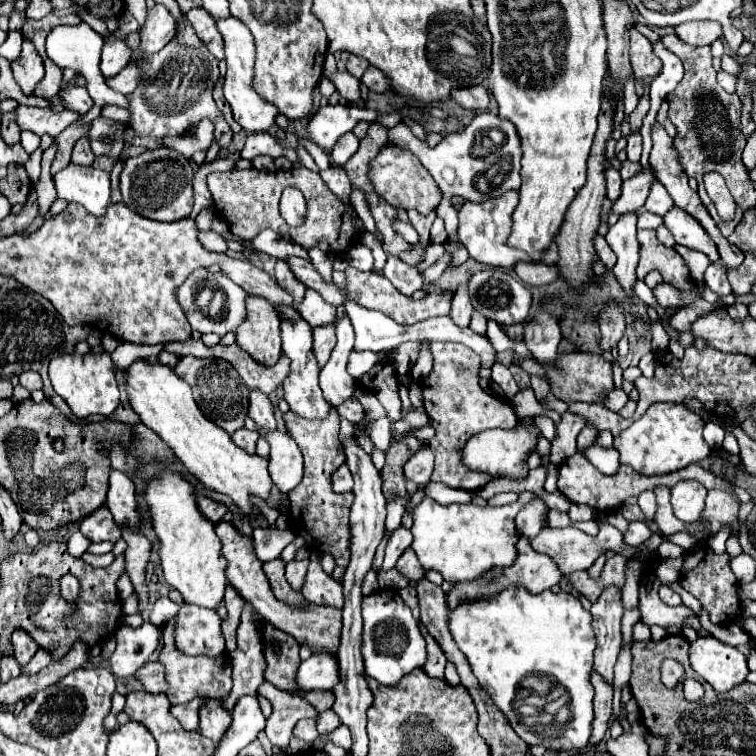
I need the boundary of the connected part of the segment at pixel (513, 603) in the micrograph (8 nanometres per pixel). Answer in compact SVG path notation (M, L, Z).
M506 588L506 592L498 594L494 600L460 604L454 612L448 612L448 616L450 632L468 658L474 676L508 718L512 718L510 712L518 682L528 674L550 676L554 684L562 686L570 696L570 720L552 742L552 748L580 750L588 744L594 696L590 672L596 640L590 628L592 616L582 608L576 596L568 592L554 594L550 590L528 594L522 588Z

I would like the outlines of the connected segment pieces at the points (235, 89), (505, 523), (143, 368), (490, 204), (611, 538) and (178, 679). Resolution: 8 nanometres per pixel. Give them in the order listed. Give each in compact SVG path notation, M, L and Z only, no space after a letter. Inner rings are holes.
M234 16L226 18L226 20L216 20L216 26L220 30L220 34L224 36L226 42L226 64L228 64L228 74L224 78L224 98L228 100L232 112L234 112L234 120L246 130L246 132L260 132L260 130L268 130L270 126L274 126L276 116L280 114L278 108L274 108L274 104L270 104L268 100L264 100L256 90L254 90L254 40L250 36L250 30L238 22Z
M522 492L520 498L510 506L478 506L478 504L450 504L442 506L432 498L424 498L422 504L412 512L414 542L412 550L426 570L436 570L448 582L474 580L482 572L514 562L516 542L520 538L514 516L522 508L522 500L530 500L532 492Z
M136 360L126 370L126 388L134 412L176 452L176 456L182 460L192 476L196 476L208 490L230 496L242 520L256 522L264 518L258 506L250 502L250 494L262 500L268 500L270 496L270 488L274 486L274 482L268 476L266 460L258 454L244 452L232 442L228 432L214 426L196 406L190 386L182 378L174 376L172 368L162 364L148 366L146 360Z
M510 190L506 194L502 194L500 198L490 198L486 202L464 202L464 206L458 210L458 218L460 218L460 240L466 244L470 256L486 266L492 268L508 268L512 270L514 264L518 260L530 262L530 258L520 252L514 250L510 246L506 246L506 236L510 236L510 224L512 224L512 212L518 204L518 192Z
M596 516L596 522L598 522L598 528L600 528L600 534L598 534L598 536L588 536L588 534L576 530L574 526L566 526L566 528L550 528L550 526L546 526L546 528L540 530L538 536L528 538L528 540L530 540L530 544L532 544L532 548L534 548L536 552L542 552L542 554L550 556L550 558L558 564L558 568L560 568L562 574L570 574L570 572L576 572L576 570L588 570L588 568L592 566L592 562L594 562L600 554L604 554L608 548L612 548L616 554L624 554L624 556L628 556L628 558L644 558L644 556L648 556L650 552L655 551L663 542L662 537L652 535L650 539L643 544L642 550L636 550L636 548L626 546L626 544L622 542L622 532L616 530L614 526L610 526L606 520L602 520L600 516Z
M174 620L164 626L164 648L160 654L160 662L166 668L166 680L170 684L166 696L172 704L186 704L196 696L220 698L227 696L232 688L232 668L226 654L216 658L208 656L180 656L172 644L174 640Z

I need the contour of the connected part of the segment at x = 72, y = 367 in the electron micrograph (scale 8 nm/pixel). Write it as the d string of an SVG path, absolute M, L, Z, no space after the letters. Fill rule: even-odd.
M108 352L102 354L64 354L50 362L50 380L56 394L70 406L78 418L88 418L90 414L112 414L120 404L120 390L114 374L114 364Z

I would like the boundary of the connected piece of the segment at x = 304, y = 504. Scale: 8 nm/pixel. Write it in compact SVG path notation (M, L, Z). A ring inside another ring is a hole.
M336 408L330 410L330 414L324 420L306 420L300 418L294 412L284 414L286 430L298 444L298 448L304 454L304 478L302 482L290 490L290 528L304 536L310 548L330 552L340 566L348 566L350 562L350 534L348 534L348 514L350 504L354 502L354 494L336 494L330 486L332 472L346 462L346 454L342 452L342 444L338 440L338 428L340 428L340 416Z

